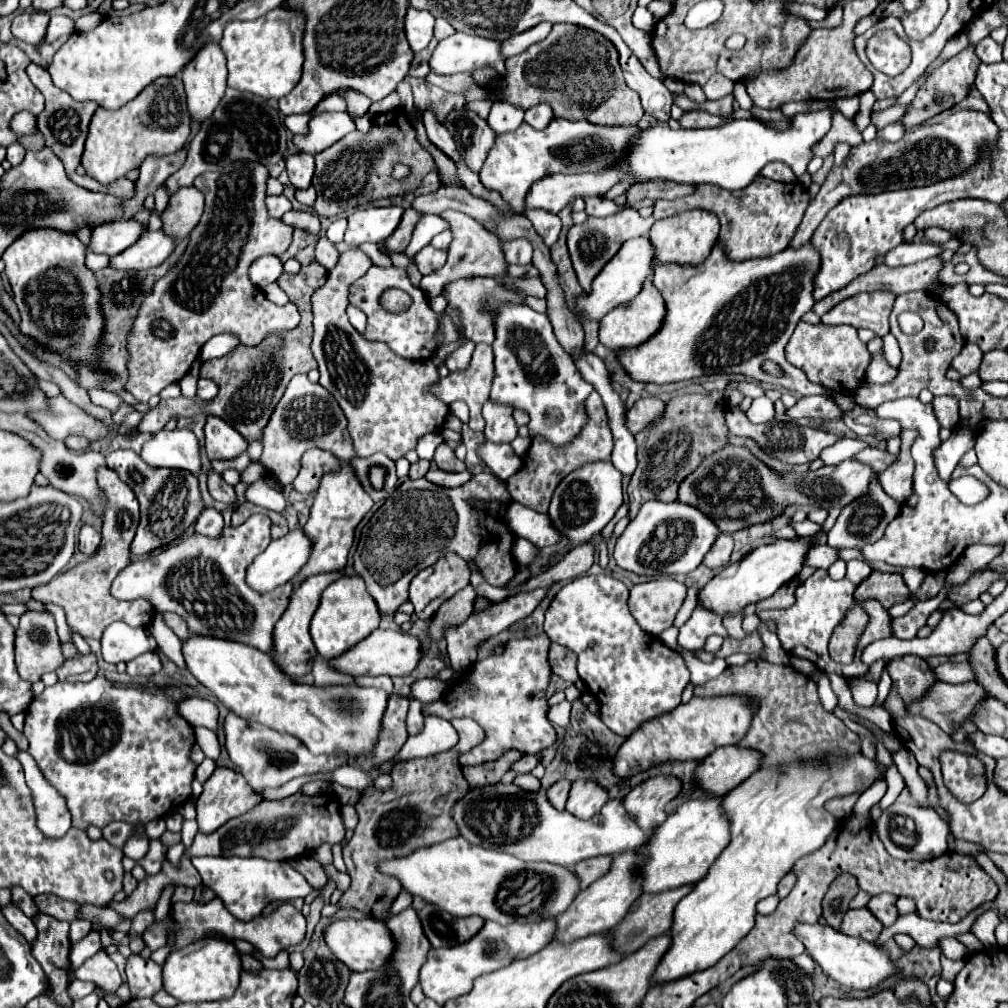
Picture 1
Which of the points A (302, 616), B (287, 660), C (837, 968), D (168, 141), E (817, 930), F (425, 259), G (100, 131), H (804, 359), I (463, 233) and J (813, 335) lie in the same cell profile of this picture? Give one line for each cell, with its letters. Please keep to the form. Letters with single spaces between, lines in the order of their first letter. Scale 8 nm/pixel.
A B
C E
D G
F
H J
I

